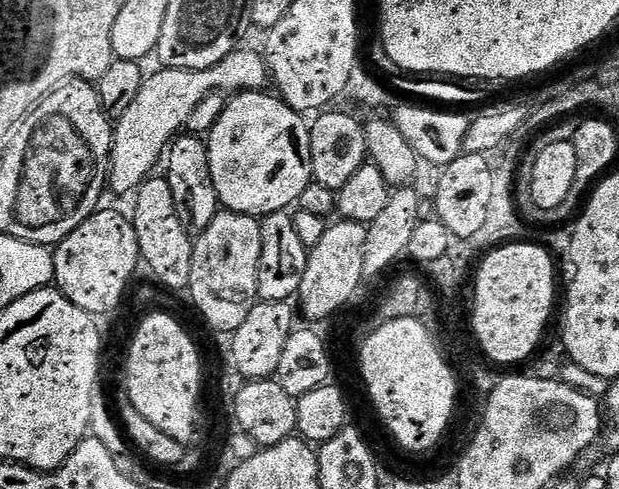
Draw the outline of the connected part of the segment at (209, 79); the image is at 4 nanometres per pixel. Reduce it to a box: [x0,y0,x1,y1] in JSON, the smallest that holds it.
[108,49,270,194]

